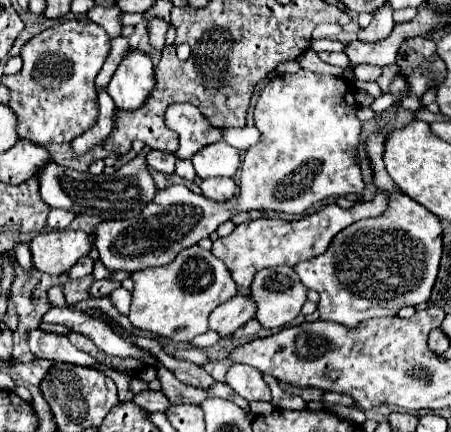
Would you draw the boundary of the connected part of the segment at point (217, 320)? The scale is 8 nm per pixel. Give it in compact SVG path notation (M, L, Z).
M239 292L237 296L233 296L231 300L227 300L225 304L221 304L219 308L213 310L209 328L217 330L223 338L231 338L231 334L239 326L243 326L245 322L255 318L255 304L251 300L253 298L249 292Z

